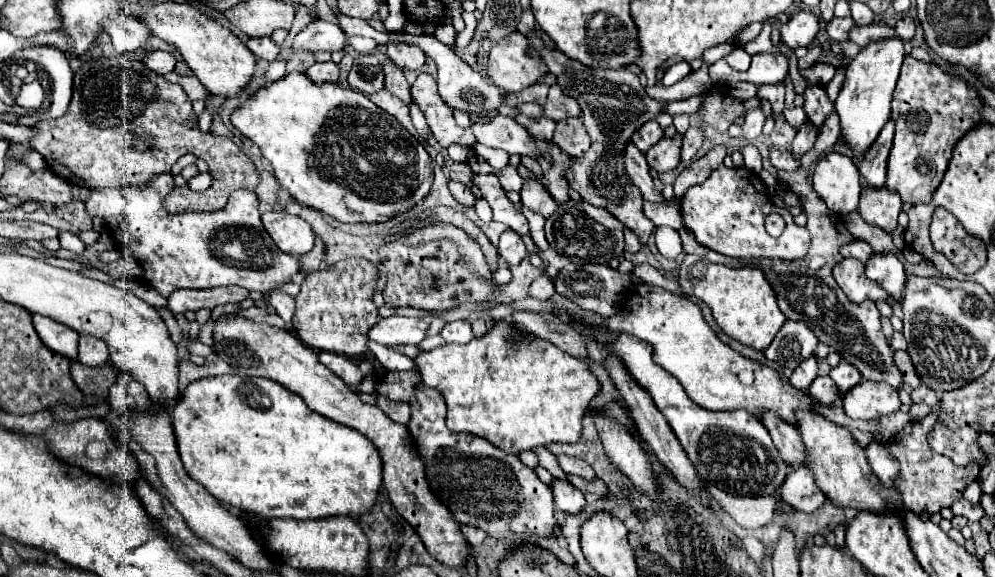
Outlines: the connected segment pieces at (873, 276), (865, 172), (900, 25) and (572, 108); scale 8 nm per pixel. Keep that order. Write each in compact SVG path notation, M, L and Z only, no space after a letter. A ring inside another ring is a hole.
M874 254L866 264L866 276L872 282L876 282L880 288L884 288L892 300L898 300L898 302L902 300L906 274L904 274L902 262L896 256Z
M888 122L874 144L866 150L864 158L860 160L860 176L868 188L882 188L886 182L886 158L894 138L894 122Z
M900 16L898 18L898 22L896 22L896 26L894 26L894 30L896 30L896 34L898 36L902 36L904 40L912 40L912 36L914 36L914 20L910 18L910 16Z
M558 84L550 86L548 100L544 104L544 118L560 122L560 120L572 118L572 116L580 116L578 102L572 96L564 94L564 90Z

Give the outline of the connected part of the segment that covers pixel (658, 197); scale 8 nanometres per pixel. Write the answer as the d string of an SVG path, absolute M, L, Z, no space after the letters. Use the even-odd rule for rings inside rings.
M628 142L624 146L624 168L626 168L626 174L632 178L632 182L640 188L644 200L648 202L664 202L662 194L652 186L652 178L648 174L648 164L646 164L646 158L644 154L632 144Z

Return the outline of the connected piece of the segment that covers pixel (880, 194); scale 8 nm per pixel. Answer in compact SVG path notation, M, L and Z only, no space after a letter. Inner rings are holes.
M862 190L858 212L864 218L866 224L878 226L884 232L892 234L898 222L898 214L902 210L902 200L898 194L892 194L890 190Z

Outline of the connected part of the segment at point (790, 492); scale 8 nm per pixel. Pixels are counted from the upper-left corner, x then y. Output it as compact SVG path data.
M806 468L790 470L786 482L780 486L780 494L782 502L800 512L814 512L826 502L826 496L822 494L822 490L818 490L812 472L806 472Z

